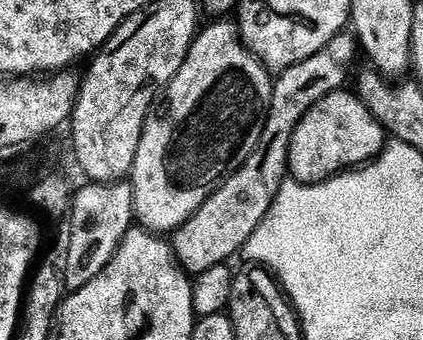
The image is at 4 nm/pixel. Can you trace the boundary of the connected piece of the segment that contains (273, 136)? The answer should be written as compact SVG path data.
M343 32L328 40L316 56L308 56L308 60L277 75L274 95L266 111L266 124L252 156L248 156L241 168L227 178L211 198L204 200L197 212L173 235L174 255L187 275L197 276L208 272L208 268L227 265L231 261L229 258L245 247L252 232L256 232L272 208L282 183L287 181L294 129L320 99L347 85L346 73L353 68L357 58L360 58L358 39L353 33Z

